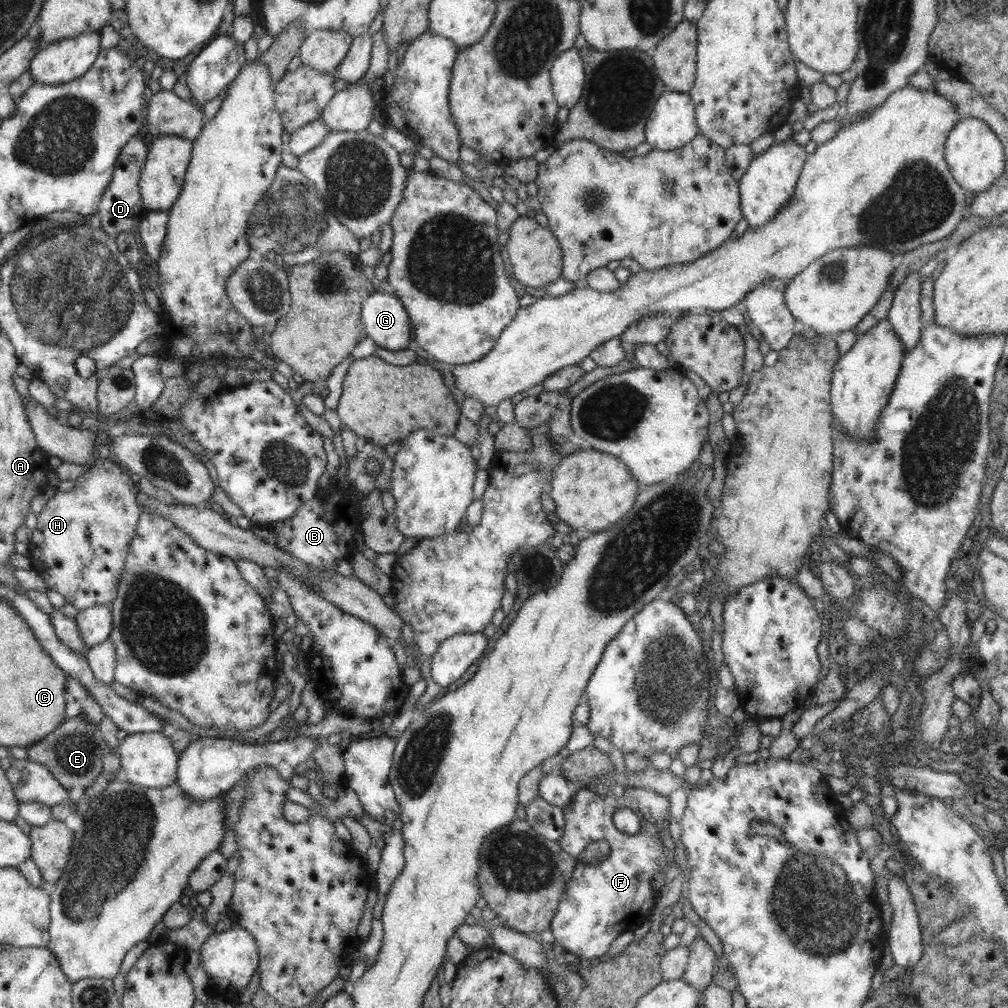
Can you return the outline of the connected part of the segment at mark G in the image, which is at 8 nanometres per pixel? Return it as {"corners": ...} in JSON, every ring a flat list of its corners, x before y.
{"corners":[[375,291,361,304,361,322,367,336,386,350,408,349,413,334,406,308,393,294]]}

